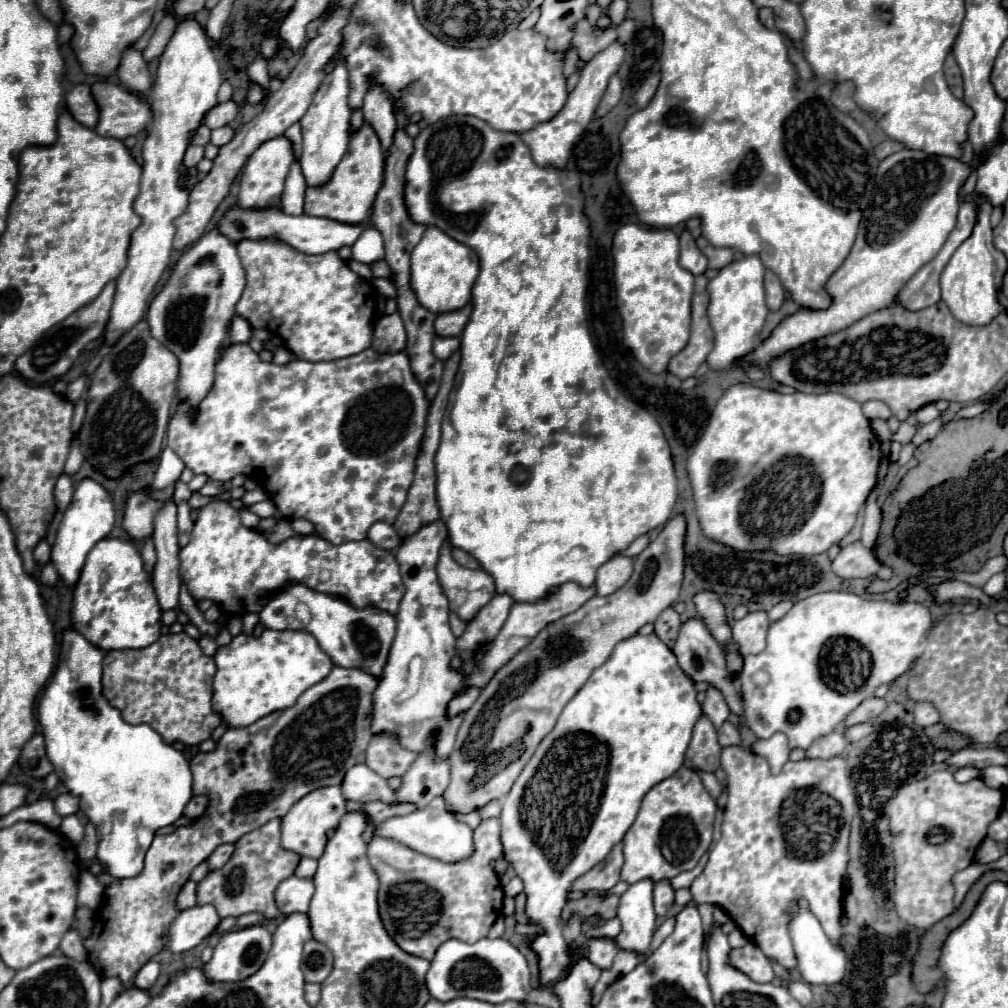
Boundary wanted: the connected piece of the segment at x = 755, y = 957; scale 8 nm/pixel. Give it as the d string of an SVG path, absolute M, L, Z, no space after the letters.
M755 943L731 949L729 963L757 983L769 983L775 977L771 961L763 955L763 951Z

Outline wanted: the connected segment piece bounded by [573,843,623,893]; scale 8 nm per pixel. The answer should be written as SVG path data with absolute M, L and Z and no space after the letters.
M619 843L617 847L613 847L613 851L607 855L603 863L599 863L587 875L577 879L577 883L573 883L573 893L585 893L589 889L605 889L605 891L611 889L619 881L621 863L623 863L623 855Z

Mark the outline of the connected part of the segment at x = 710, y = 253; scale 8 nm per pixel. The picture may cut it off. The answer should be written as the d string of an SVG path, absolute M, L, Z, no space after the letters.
M699 237L697 245L701 247L701 251L705 251L705 257L709 259L709 267L711 269L719 271L721 267L727 267L733 261L733 251L731 249L717 249L717 247L709 245L705 241L705 237Z

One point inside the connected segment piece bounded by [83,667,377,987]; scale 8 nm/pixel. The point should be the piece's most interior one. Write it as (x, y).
(247, 778)

